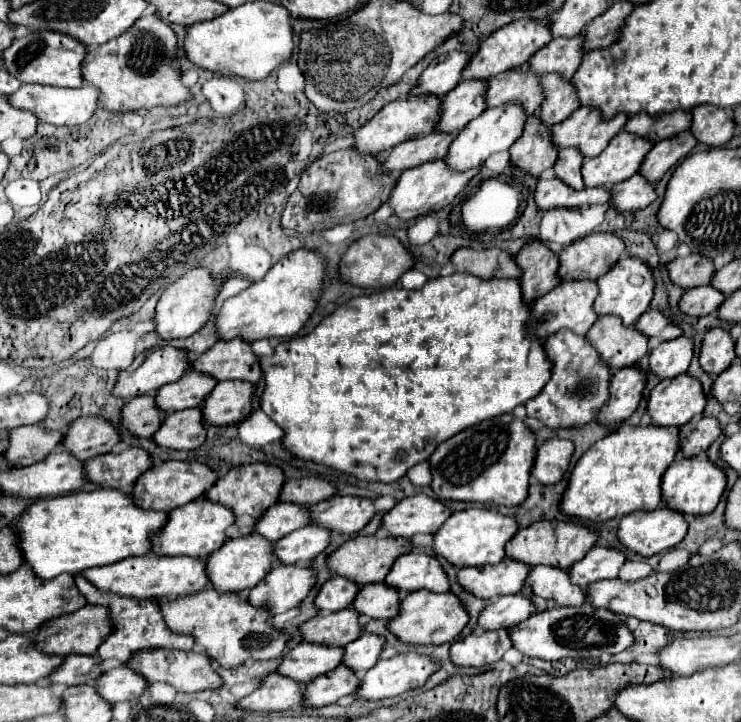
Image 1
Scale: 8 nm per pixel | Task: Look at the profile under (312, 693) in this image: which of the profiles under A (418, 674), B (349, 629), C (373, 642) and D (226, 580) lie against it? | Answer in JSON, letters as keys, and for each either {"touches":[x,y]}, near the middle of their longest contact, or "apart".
{"A":{"touches":[357,685]},"B":"apart","C":{"touches":[351,670]},"D":"apart"}

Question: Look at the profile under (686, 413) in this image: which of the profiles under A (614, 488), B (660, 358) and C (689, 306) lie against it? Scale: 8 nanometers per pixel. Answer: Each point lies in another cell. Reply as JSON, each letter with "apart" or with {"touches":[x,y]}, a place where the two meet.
{"A":{"touches":[664,426]},"B":{"touches":[673,377]},"C":"apart"}

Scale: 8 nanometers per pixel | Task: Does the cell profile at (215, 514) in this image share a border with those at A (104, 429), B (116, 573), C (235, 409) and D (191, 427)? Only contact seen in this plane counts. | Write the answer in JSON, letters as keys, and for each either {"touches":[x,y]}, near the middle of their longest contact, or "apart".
{"A":"apart","B":{"touches":[178,555]},"C":"apart","D":"apart"}

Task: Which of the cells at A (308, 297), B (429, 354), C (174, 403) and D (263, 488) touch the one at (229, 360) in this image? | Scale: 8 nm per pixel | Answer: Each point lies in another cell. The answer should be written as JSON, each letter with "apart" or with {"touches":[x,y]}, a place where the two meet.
{"A":{"touches":[233,339]},"B":{"touches":[260,366]},"C":{"touches":[204,374]},"D":"apart"}

